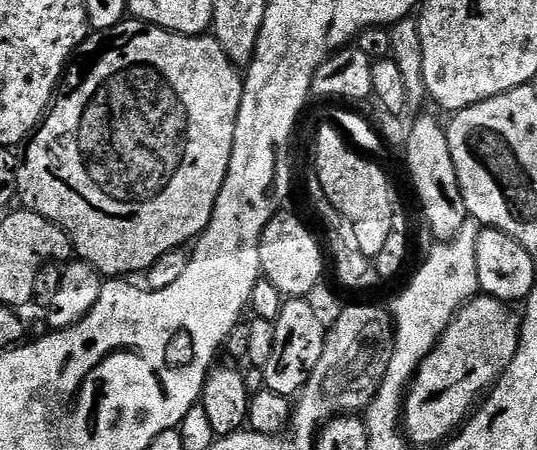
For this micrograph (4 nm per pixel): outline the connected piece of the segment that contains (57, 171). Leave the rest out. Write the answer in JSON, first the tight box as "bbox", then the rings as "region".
{"bbox":[16,17,245,277],"region":[[[131,17],[114,25],[114,29],[89,34],[78,48],[74,67],[75,63],[77,75],[69,83],[67,80],[63,84],[40,126],[31,136],[24,159],[22,155],[22,162],[16,172],[18,199],[27,210],[59,225],[72,242],[73,252],[101,276],[132,277],[128,275],[136,275],[139,271],[147,272],[156,264],[158,257],[191,244],[208,228],[212,210],[218,201],[218,193],[228,176],[230,153],[234,149],[234,129],[238,121],[238,109],[242,105],[245,80],[241,72],[228,60],[220,42],[211,34],[179,35],[153,23],[143,23],[141,19]]]}

